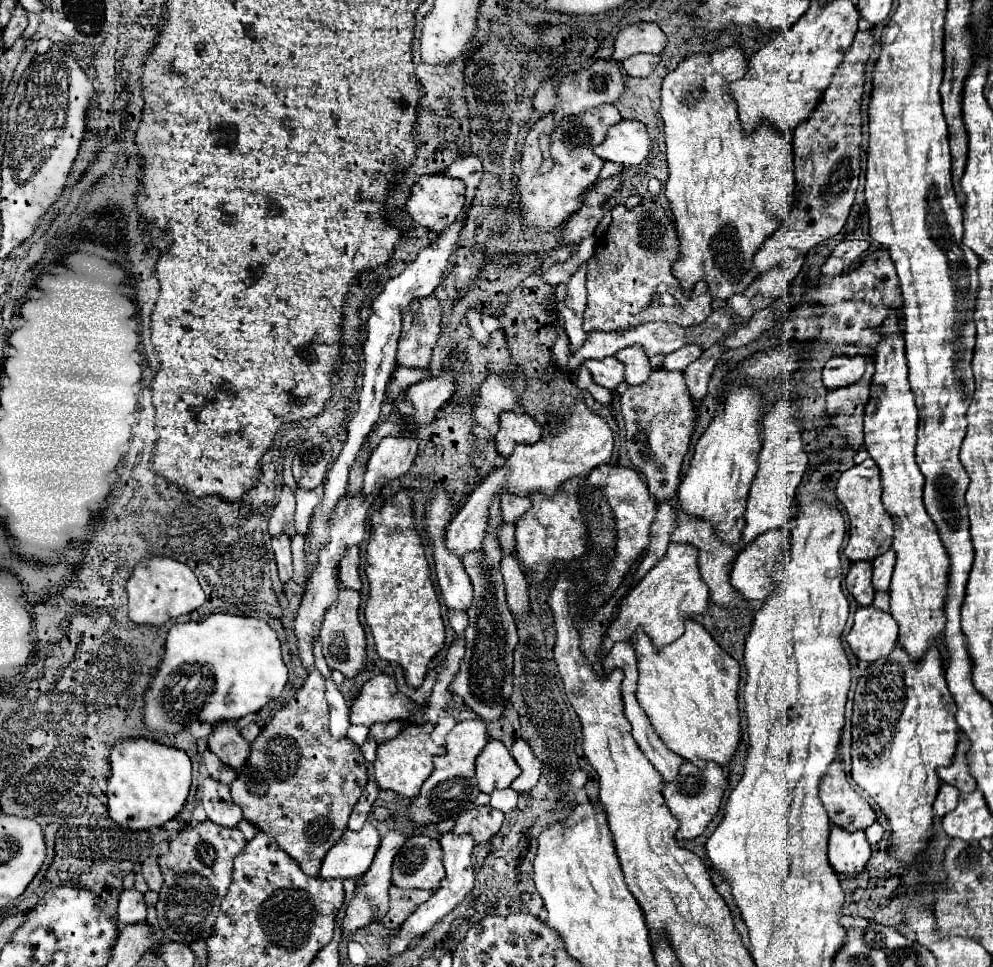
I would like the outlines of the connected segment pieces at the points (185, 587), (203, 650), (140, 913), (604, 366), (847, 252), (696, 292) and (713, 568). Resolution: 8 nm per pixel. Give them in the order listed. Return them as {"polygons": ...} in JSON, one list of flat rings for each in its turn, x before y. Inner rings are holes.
{"polygons":[[[167,556,143,558,127,578,127,598,129,598,129,618,135,624,161,626,183,614,191,614,205,602,205,592,201,590,197,576,187,564,181,564]],[[211,614,201,622,175,624,167,636,165,658,159,666,159,672,145,694,145,724,153,730,175,734,183,730,189,720,201,720,207,724,239,720,249,712,261,710,269,700,277,698,285,684,287,666,281,658,281,644,277,632,265,620,249,616,249,622,243,622,243,616]],[[123,888,119,896,119,906,117,906,117,920,119,924,141,924,145,922,147,906,143,900,143,894,137,892,135,888]],[[607,356,605,360,585,360,583,366,591,372,593,382,599,386,605,386,609,390,615,390,625,378,623,378,623,364,615,356]],[[843,240,833,248,833,256,843,258,847,264,859,260,869,248,869,242,865,240]],[[643,202,633,210,625,206,615,206,613,222,607,232,597,240,593,256,587,260,587,308,583,318,583,330,613,330,613,328,635,328,651,320,673,322,677,326,697,326,711,314,711,296,707,284,697,284,687,296,677,284,677,278,671,274,671,264,677,260,677,232,671,218,665,216,665,210,655,202]],[[675,502,675,516,677,516,677,532,673,532,673,542,675,544,693,544,699,552,699,572,703,576,703,582,709,586,709,594,711,600,715,604,721,604,725,608,733,608,733,606,741,606,743,598,735,594,735,588,729,584,729,572,731,572,731,564,737,556,735,550,727,548,727,544,719,544,717,534,713,532,713,526,707,520,697,520,697,518,689,518,687,514,683,514]]]}

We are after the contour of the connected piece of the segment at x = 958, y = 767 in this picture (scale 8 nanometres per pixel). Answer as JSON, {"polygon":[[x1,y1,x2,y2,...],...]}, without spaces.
{"polygon":[[961,734,953,764,947,766,947,768,939,768,939,778,943,782,955,786,959,792,973,792,977,788,975,778,971,776,969,766,967,766,967,752,969,752,969,748,971,748,971,740,965,734]]}

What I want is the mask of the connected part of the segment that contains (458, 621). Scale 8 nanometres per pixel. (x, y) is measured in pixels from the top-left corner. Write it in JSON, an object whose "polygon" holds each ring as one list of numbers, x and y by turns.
{"polygon":[[449,610,449,624,453,626,453,630,457,634,463,634,465,632,465,626,467,626,467,614,463,610]]}

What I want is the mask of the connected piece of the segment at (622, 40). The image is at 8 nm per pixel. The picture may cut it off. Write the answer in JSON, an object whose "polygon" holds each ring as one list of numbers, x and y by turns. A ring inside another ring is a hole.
{"polygon":[[637,22,631,26,625,26,619,36,615,38,615,52,613,58,617,62,623,62,625,58,641,52,649,54,661,54,665,48,665,34,661,28,653,22]]}

